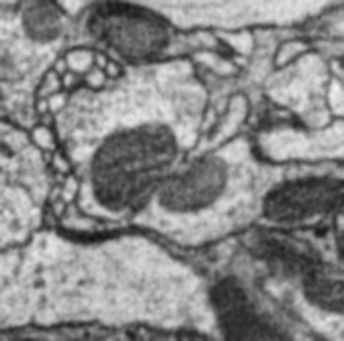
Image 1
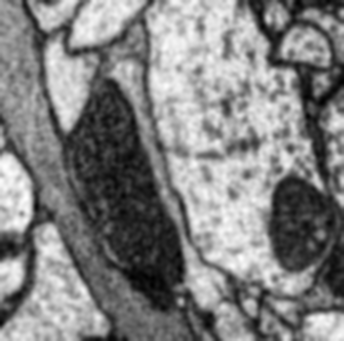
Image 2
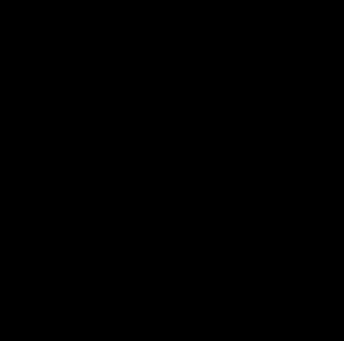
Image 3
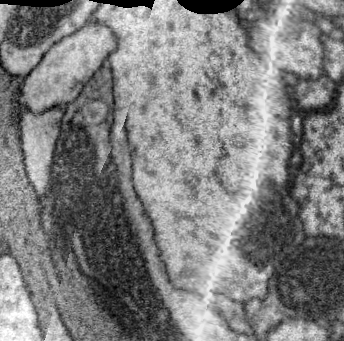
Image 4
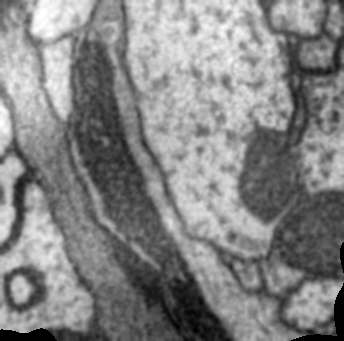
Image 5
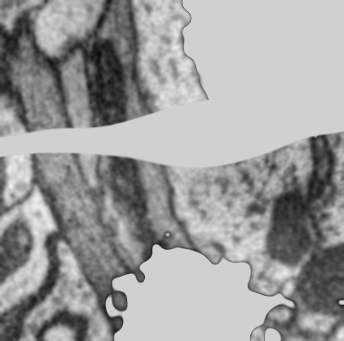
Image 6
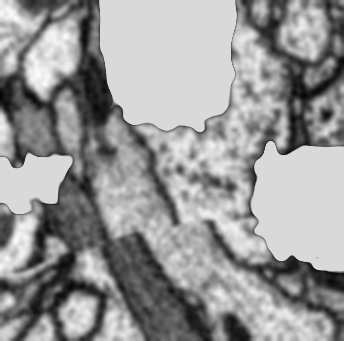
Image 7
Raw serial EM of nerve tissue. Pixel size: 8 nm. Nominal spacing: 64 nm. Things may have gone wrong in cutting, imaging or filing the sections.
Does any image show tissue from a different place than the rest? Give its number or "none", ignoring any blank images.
1

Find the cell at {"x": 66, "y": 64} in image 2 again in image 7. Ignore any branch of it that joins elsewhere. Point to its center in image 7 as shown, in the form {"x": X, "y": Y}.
{"x": 69, "y": 120}

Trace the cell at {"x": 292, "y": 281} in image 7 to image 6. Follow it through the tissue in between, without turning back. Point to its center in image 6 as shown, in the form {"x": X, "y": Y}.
{"x": 281, "y": 312}

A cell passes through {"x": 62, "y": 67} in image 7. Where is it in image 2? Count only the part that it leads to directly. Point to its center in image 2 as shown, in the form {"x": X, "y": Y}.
{"x": 104, "y": 17}

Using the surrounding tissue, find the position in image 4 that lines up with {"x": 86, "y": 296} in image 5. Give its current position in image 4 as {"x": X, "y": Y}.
{"x": 70, "y": 340}

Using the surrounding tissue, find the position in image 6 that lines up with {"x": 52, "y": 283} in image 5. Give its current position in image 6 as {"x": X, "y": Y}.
{"x": 82, "y": 339}

